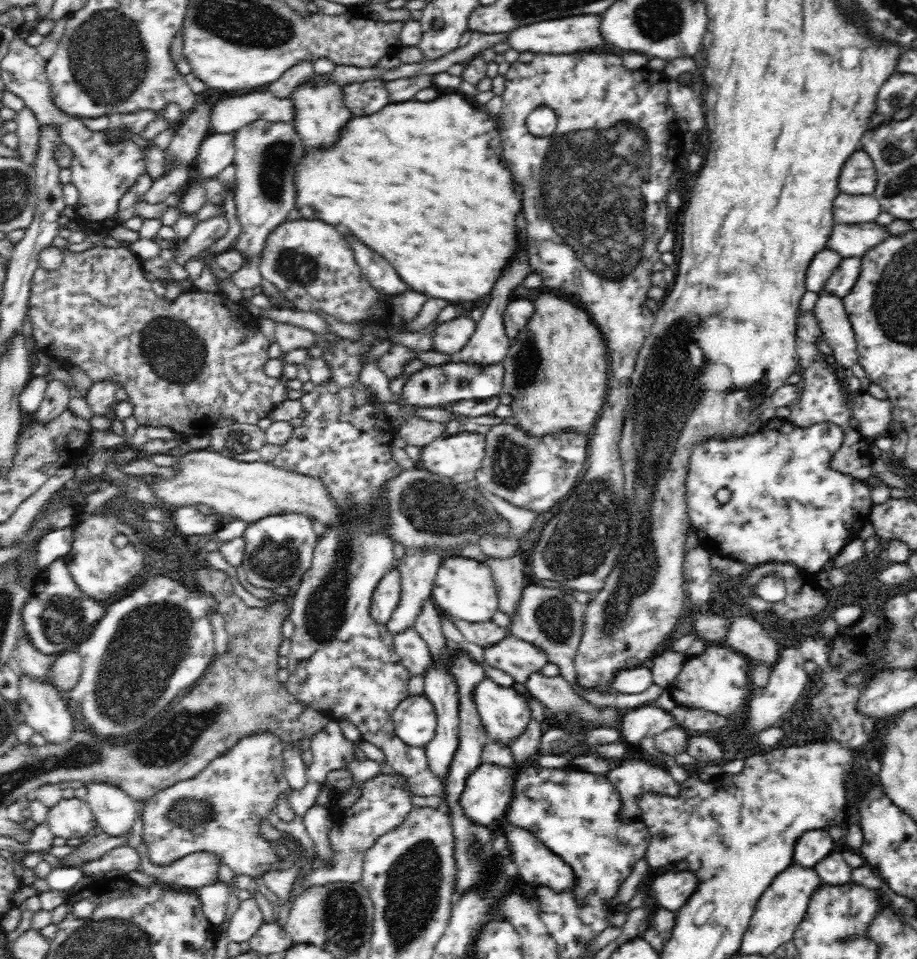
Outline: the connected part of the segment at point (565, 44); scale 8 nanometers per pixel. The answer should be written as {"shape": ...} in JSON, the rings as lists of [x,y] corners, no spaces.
{"shape":[[[585,14],[568,16],[566,18],[542,20],[523,24],[508,30],[508,46],[512,50],[522,52],[534,52],[534,54],[560,54],[579,51],[611,50],[609,44],[605,44],[600,38],[597,25],[600,24],[600,16]]]}

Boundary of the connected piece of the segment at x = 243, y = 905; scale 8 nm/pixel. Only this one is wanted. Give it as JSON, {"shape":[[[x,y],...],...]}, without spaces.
{"shape":[[[242,896],[237,910],[224,926],[224,935],[232,942],[249,941],[257,931],[263,915],[258,903],[249,896]]]}

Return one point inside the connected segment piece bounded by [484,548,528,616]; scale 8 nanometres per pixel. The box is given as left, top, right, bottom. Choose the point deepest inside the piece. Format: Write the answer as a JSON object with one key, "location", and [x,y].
{"location":[508,574]}

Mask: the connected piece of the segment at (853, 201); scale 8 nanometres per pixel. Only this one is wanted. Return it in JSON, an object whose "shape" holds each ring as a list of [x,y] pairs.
{"shape":[[[842,192],[835,198],[833,210],[838,224],[872,222],[883,212],[874,195],[849,195]]]}

